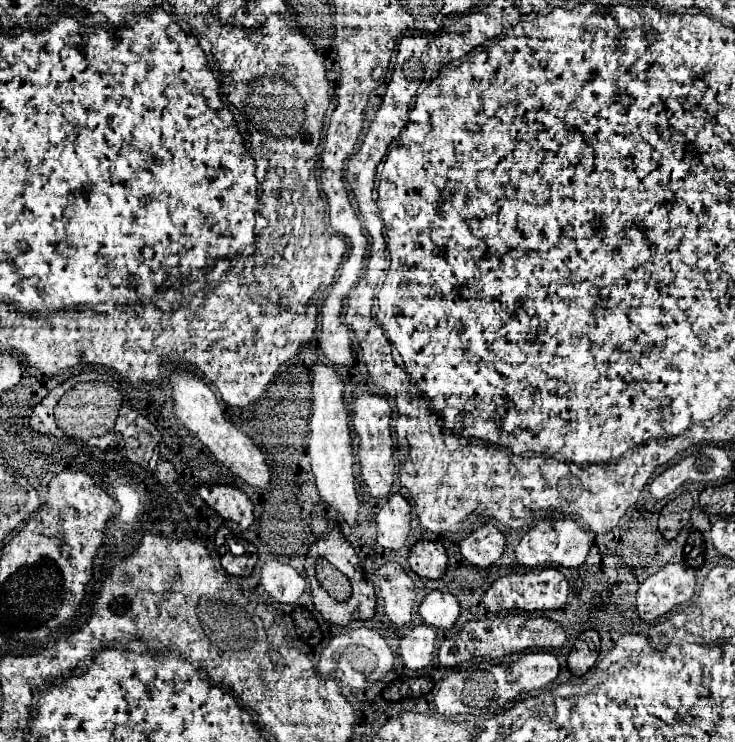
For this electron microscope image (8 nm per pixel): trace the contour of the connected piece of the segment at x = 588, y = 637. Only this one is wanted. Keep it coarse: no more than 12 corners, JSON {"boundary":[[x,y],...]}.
{"boundary":[[584,631],[568,657],[568,669],[584,675],[600,653],[596,631]]}

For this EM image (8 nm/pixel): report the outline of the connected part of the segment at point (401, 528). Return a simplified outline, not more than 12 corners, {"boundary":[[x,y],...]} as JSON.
{"boundary":[[400,493],[376,515],[376,541],[400,549],[410,531],[410,505]]}

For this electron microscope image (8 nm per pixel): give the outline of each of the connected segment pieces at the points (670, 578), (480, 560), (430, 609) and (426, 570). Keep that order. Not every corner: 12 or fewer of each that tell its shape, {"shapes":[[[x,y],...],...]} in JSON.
{"shapes":[[[666,565],[638,589],[640,619],[654,621],[694,595],[692,567]],[[484,525],[460,541],[460,553],[490,567],[504,553],[504,535]],[[430,591],[418,607],[426,625],[448,629],[460,615],[452,593]],[[418,541],[408,555],[412,571],[440,579],[446,551],[440,541]]]}

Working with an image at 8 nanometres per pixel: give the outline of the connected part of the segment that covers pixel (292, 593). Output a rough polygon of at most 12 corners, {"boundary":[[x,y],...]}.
{"boundary":[[268,561],[260,585],[278,603],[294,603],[306,589],[290,565]]}

